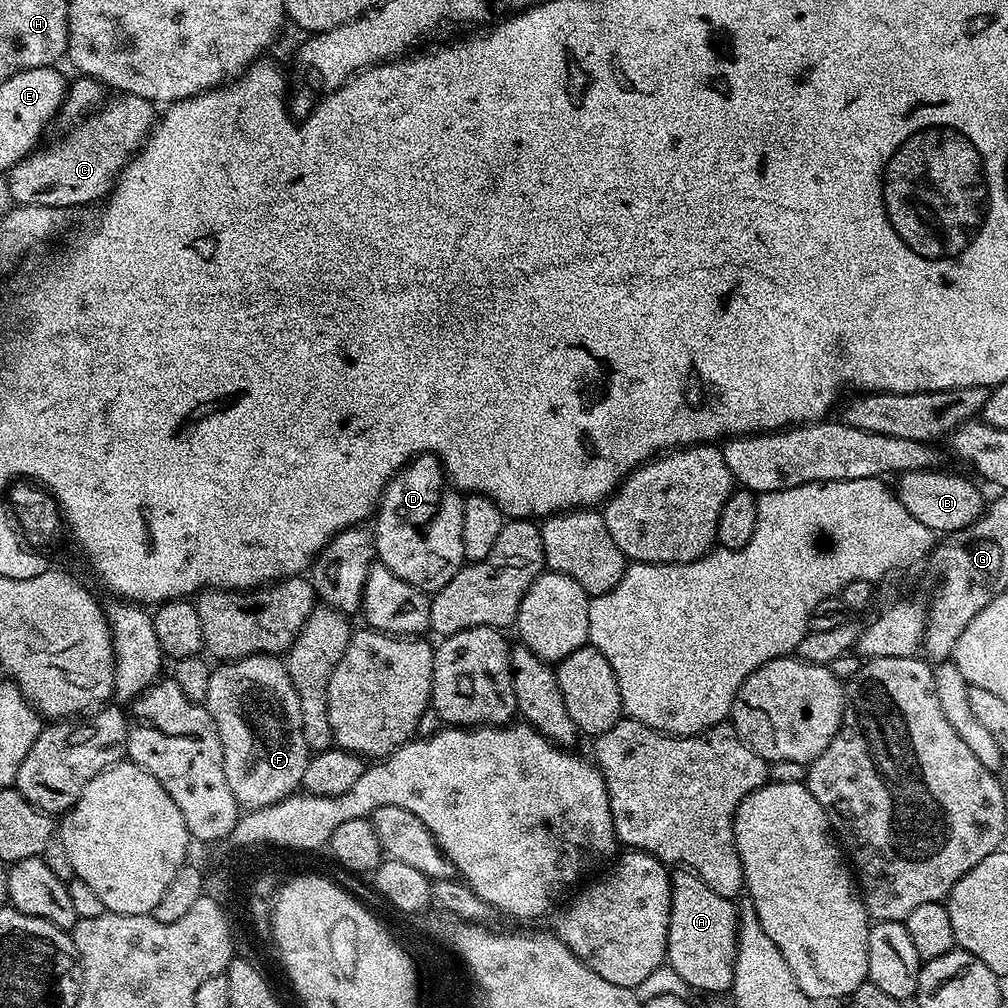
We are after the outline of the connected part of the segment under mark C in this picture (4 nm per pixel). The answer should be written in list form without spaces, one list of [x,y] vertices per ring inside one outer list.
[[[124,94],[116,99],[120,100],[109,99],[95,112],[73,123],[57,144],[33,151],[6,173],[8,192],[17,205],[73,210],[107,197],[124,167],[143,148],[158,119],[157,105],[146,98]]]

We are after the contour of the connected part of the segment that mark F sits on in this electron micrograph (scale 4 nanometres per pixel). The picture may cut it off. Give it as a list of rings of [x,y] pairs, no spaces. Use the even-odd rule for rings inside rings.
[[[247,656],[213,667],[206,707],[222,742],[226,782],[230,782],[230,790],[234,790],[234,798],[240,805],[248,810],[270,806],[285,800],[301,787],[310,749],[302,734],[302,706],[298,706],[298,690],[294,690],[287,663],[280,656]]]

